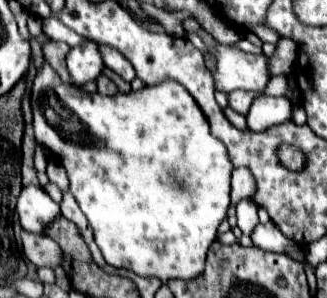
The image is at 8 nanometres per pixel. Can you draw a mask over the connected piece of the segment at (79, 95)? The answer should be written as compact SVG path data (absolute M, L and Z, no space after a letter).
M43 62L41 70L37 70L37 76L33 80L31 110L33 110L35 140L37 140L37 144L45 144L53 152L57 162L67 170L67 176L71 180L71 192L73 192L81 212L87 216L89 224L93 226L95 242L97 242L103 258L107 260L107 264L111 264L115 268L127 268L127 270L131 270L135 274L141 274L141 276L157 276L163 282L167 282L171 278L189 280L189 278L197 278L197 274L201 274L201 270L205 266L205 258L207 258L207 248L211 246L211 242L217 236L217 226L227 216L229 190L231 190L229 182L231 182L233 166L227 158L225 146L221 146L221 140L217 140L209 132L207 118L199 110L197 102L189 96L189 92L183 90L183 86L169 80L169 82L163 82L159 86L147 86L139 92L129 92L129 94L119 92L117 96L111 98L111 96L101 96L99 92L89 94L79 86L65 84L59 78L59 74L53 74L53 68L47 62Z

